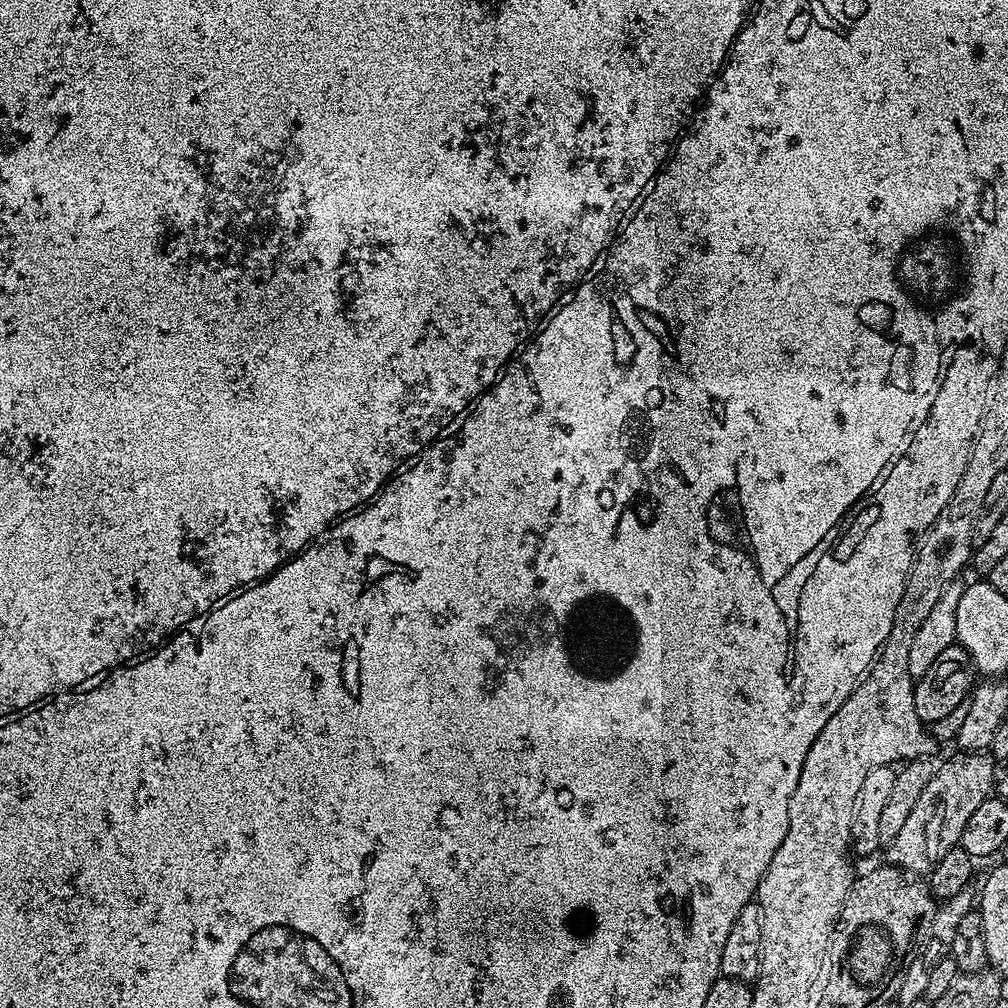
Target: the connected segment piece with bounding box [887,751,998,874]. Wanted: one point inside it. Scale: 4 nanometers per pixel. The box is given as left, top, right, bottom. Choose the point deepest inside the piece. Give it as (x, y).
(958, 787)

